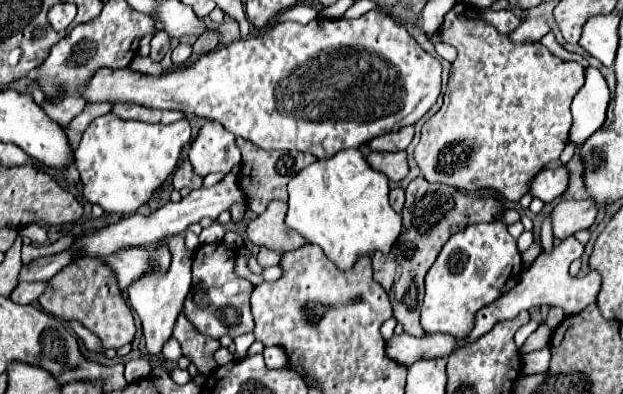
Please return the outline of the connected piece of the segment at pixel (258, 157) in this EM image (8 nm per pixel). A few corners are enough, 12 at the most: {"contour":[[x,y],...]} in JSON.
{"contour":[[237,139],[239,185],[261,215],[287,201],[287,183],[317,161],[311,153],[265,151]]}

